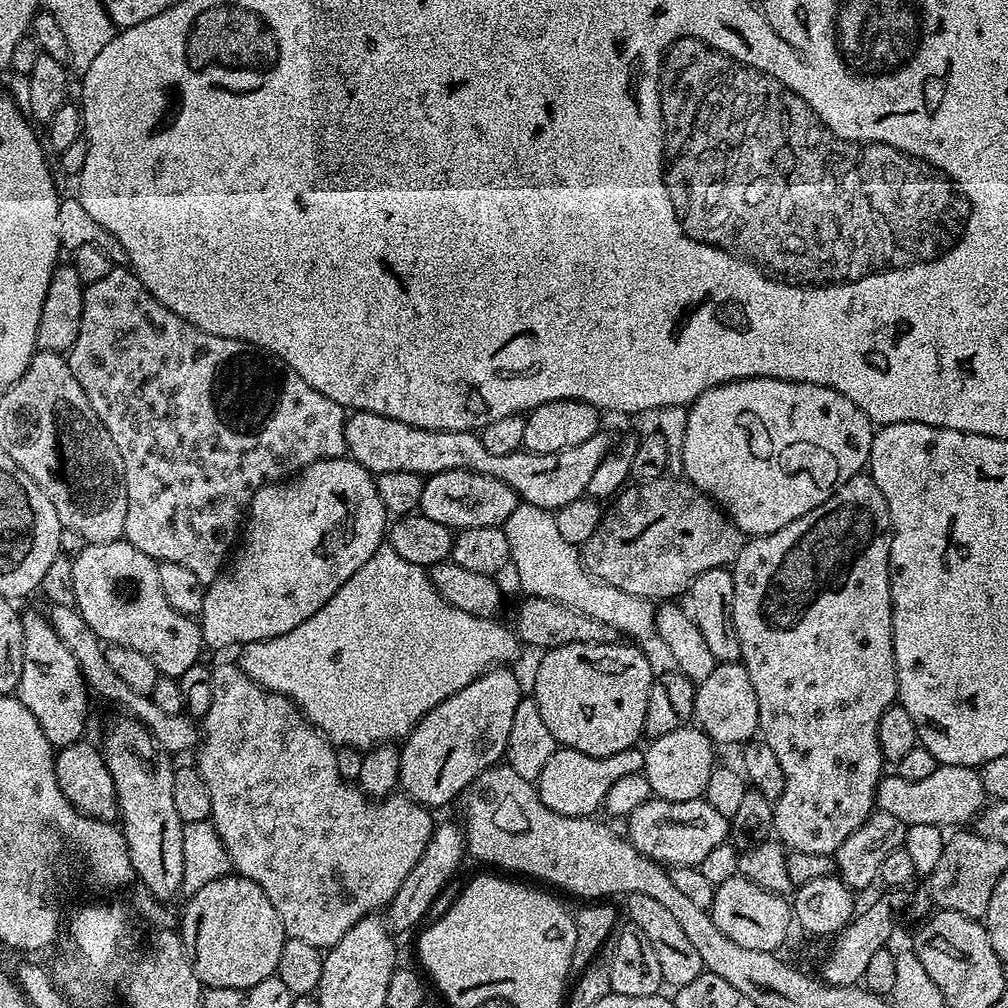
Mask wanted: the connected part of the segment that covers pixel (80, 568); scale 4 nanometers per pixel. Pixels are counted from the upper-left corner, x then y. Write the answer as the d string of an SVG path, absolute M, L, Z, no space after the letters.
M123 538L105 544L85 543L82 554L72 561L74 607L80 611L82 618L86 618L90 630L94 630L94 634L98 634L105 645L130 646L130 650L146 654L146 658L154 662L157 673L178 678L201 659L200 648L205 647L204 635L193 617L183 616L174 610L174 606L170 606L170 602L166 602L166 594L162 594L162 585L158 582L156 565L157 561L142 554L142 550Z

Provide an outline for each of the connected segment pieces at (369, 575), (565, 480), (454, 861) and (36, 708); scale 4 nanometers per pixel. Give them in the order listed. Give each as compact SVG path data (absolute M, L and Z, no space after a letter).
M381 546L337 590L330 598L330 602L326 602L326 606L322 606L322 610L318 610L318 614L306 618L306 622L302 622L302 626L294 626L294 630L290 630L290 634L282 634L269 640L259 640L258 642L250 642L243 645L241 652L244 653L238 657L238 663L251 680L257 680L261 686L268 688L271 692L289 696L299 706L305 718L315 728L320 729L332 741L333 745L344 745L359 750L368 750L375 745L379 745L381 742L396 742L401 738L407 737L408 733L412 731L412 727L427 712L434 710L434 706L438 706L438 702L442 702L450 694L462 690L462 686L470 686L470 682L477 680L489 668L504 666L512 662L508 660L514 659L522 651L522 645L515 631L508 629L507 632L498 621L499 619L496 618L466 614L466 610L458 610L458 606L450 606L450 602L446 602L446 598L442 598L442 594L438 594L438 590L432 585L431 575L429 575L425 568L406 562L406 558L400 557L394 549Z
M352 412L344 421L344 433L346 434L347 455L357 460L368 472L379 474L381 472L409 472L422 477L442 474L446 470L466 470L477 472L483 476L489 476L495 480L506 482L516 491L517 497L536 508L549 508L555 510L566 506L566 502L574 502L579 496L585 495L590 486L590 478L594 478L594 470L598 470L598 464L606 458L606 454L612 451L614 440L606 434L607 431L595 432L586 442L578 442L578 446L558 450L550 454L538 454L521 450L514 454L490 454L486 446L482 446L479 435L476 432L435 432L434 430L422 430L418 426L410 426L406 422L398 422L394 418L386 418L382 414L373 412Z
M437 823L432 829L432 837L418 862L414 862L414 870L402 878L402 886L398 886L398 894L386 905L386 923L393 933L408 932L428 911L432 903L440 896L440 891L448 884L448 879L460 868L460 863L466 860L466 845L464 830L459 823Z
M24 612L22 616L22 634L24 635L24 657L22 658L22 678L18 682L14 693L16 699L22 702L22 706L26 706L26 710L38 714L38 726L42 726L42 734L46 734L46 738L55 741L56 736L68 736L80 734L84 727L88 724L88 696L90 697L90 689L84 682L84 676L80 672L78 662L74 658L74 654L66 648L66 642L62 642L62 638L58 638L58 634L54 634L54 626L49 622L47 615L36 612Z

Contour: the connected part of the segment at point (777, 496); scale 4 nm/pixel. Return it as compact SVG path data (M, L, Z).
M750 376L746 380L731 380L729 384L719 384L717 388L706 389L690 405L687 412L688 421L684 424L684 441L680 444L680 460L684 463L685 472L683 475L699 492L703 492L709 499L715 501L729 520L732 520L749 537L765 536L774 530L782 530L782 526L822 506L822 502L826 502L826 498L833 496L850 477L861 475L868 467L874 425L862 409L854 406L854 402L850 402L850 398L838 394L838 390L833 388L793 380L775 380L769 376Z

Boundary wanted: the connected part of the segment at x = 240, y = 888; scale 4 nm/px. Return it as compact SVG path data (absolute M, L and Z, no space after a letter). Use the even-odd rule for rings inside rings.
M229 874L206 882L202 890L191 893L188 905L184 908L184 917L180 920L178 932L183 937L185 949L190 953L194 974L204 988L239 988L247 990L258 986L266 978L276 975L278 958L282 958L282 946L285 942L284 927L278 918L278 910L270 906L270 898L250 878L239 874Z

